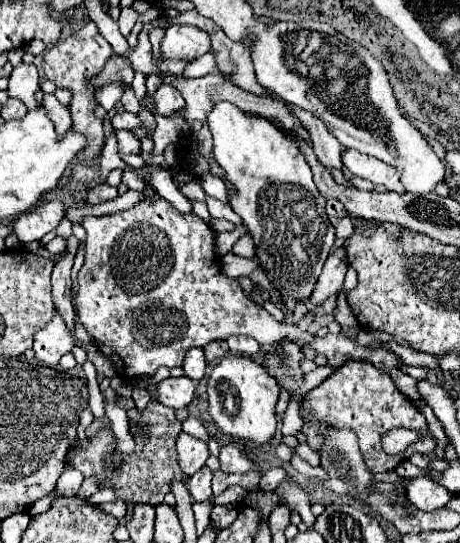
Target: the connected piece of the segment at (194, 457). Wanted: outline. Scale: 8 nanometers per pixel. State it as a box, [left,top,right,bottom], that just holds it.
[177,431,209,477]

